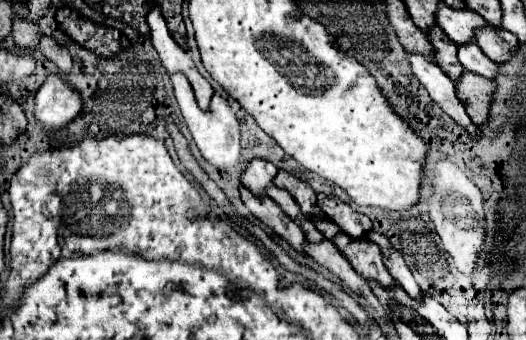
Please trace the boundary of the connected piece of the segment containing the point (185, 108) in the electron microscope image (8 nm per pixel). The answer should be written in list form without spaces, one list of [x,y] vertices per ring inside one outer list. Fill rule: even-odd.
[[[172,73],[172,83],[174,83],[174,95],[176,95],[176,101],[180,105],[180,111],[186,119],[186,125],[188,125],[202,157],[218,169],[234,167],[238,163],[238,157],[240,157],[240,123],[238,123],[232,107],[228,105],[228,101],[220,93],[214,93],[210,107],[206,111],[202,111],[194,99],[194,91],[192,91],[192,85],[188,83],[186,75]]]

